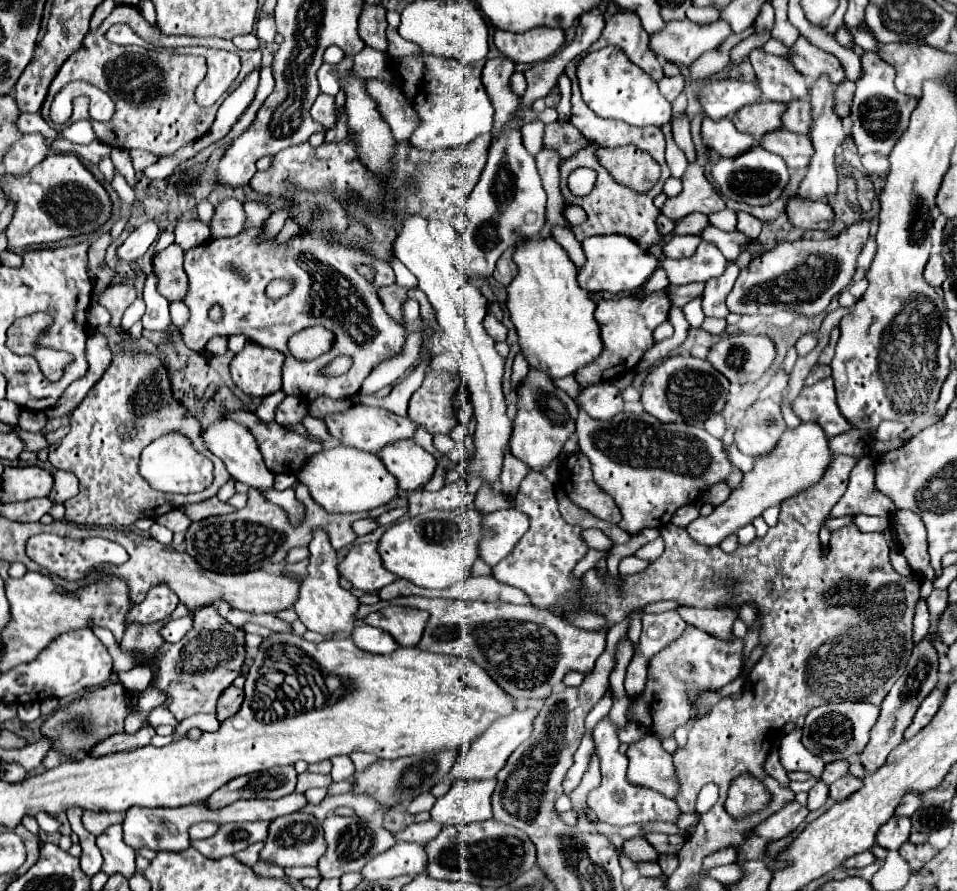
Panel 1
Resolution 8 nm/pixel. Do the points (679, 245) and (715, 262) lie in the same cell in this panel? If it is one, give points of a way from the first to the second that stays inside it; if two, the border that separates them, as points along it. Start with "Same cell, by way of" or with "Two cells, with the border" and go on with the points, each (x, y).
Two cells, with the border (667, 258), (691, 258), (695, 254), (695, 251), (698, 249), (698, 246), (703, 241)

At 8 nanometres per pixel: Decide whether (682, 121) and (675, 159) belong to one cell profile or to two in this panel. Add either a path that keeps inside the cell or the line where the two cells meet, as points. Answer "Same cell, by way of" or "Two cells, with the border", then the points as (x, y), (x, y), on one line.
Two cells, with the border (670, 123), (674, 141), (685, 153), (689, 164)

